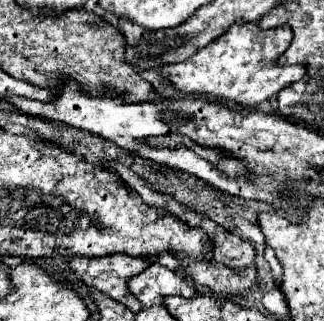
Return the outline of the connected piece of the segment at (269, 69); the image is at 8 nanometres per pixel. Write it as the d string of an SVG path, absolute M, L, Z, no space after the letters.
M236 22L226 34L216 38L210 46L198 50L190 60L180 64L166 64L160 68L160 74L170 80L184 94L200 94L228 104L238 104L252 108L282 88L304 78L304 66L278 66L276 60L288 48L292 40L292 30L288 26L260 30L252 22Z

